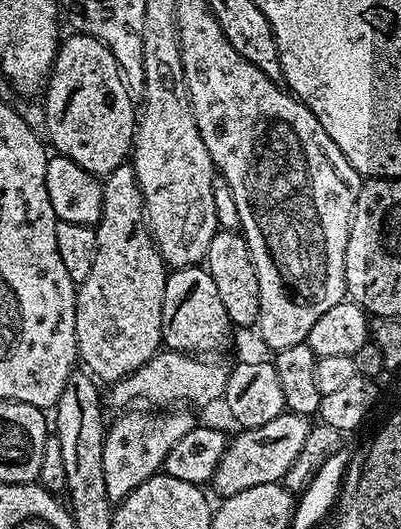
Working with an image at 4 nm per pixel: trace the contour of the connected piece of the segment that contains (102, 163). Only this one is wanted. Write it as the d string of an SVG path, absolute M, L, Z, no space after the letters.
M66 34L60 40L53 68L50 69L49 78L43 88L45 131L47 139L49 135L48 142L51 147L51 142L53 142L52 150L56 154L75 161L75 165L87 169L87 173L104 177L122 167L130 158L133 150L133 136L139 122L138 116L135 114L135 99L129 93L129 86L126 85L125 79L121 75L121 70L111 49L107 49L107 45L103 45L103 41L90 35L72 34Z

